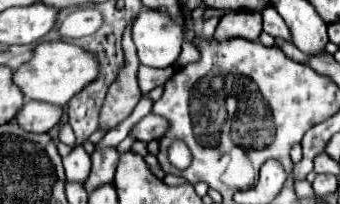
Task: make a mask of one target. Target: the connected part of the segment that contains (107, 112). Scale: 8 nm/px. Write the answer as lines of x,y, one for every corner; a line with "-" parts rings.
132,22
124,30
124,38
122,38
126,66
120,70
118,80
110,86
106,102
104,102
102,112
100,112
100,128
104,128
104,130
114,128
124,118
128,118
132,114
134,106
138,104
138,100
142,98
140,88
138,88
138,80
136,80
136,72
138,72
140,62
136,56
136,46
132,42
130,28
132,28

